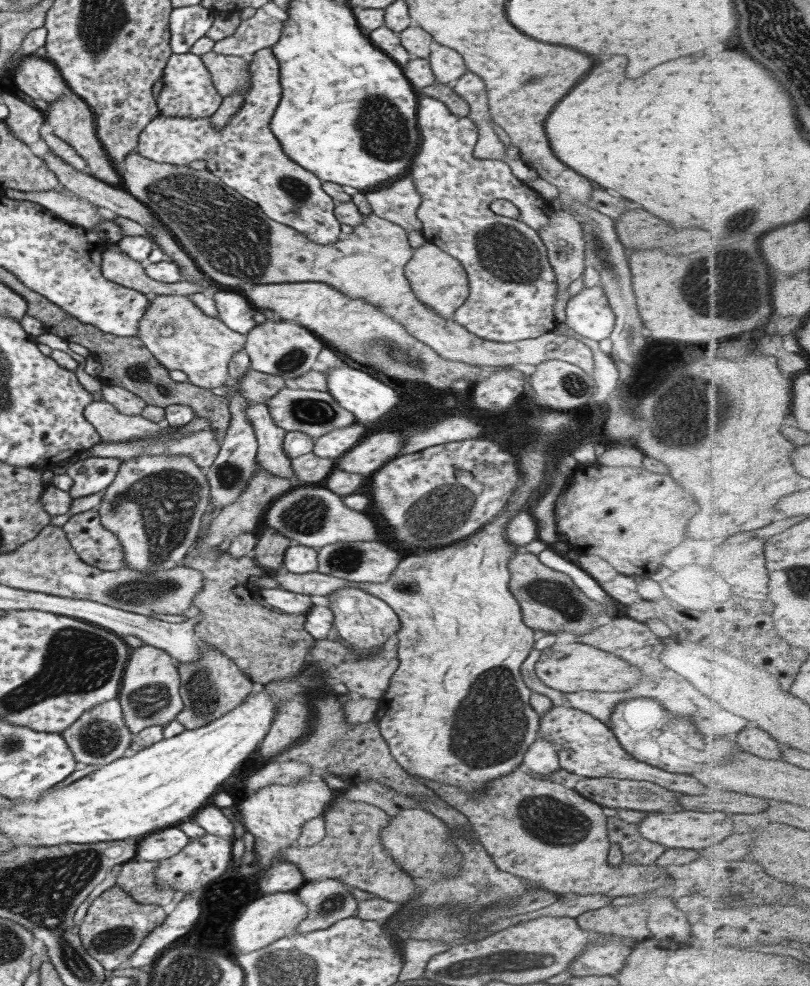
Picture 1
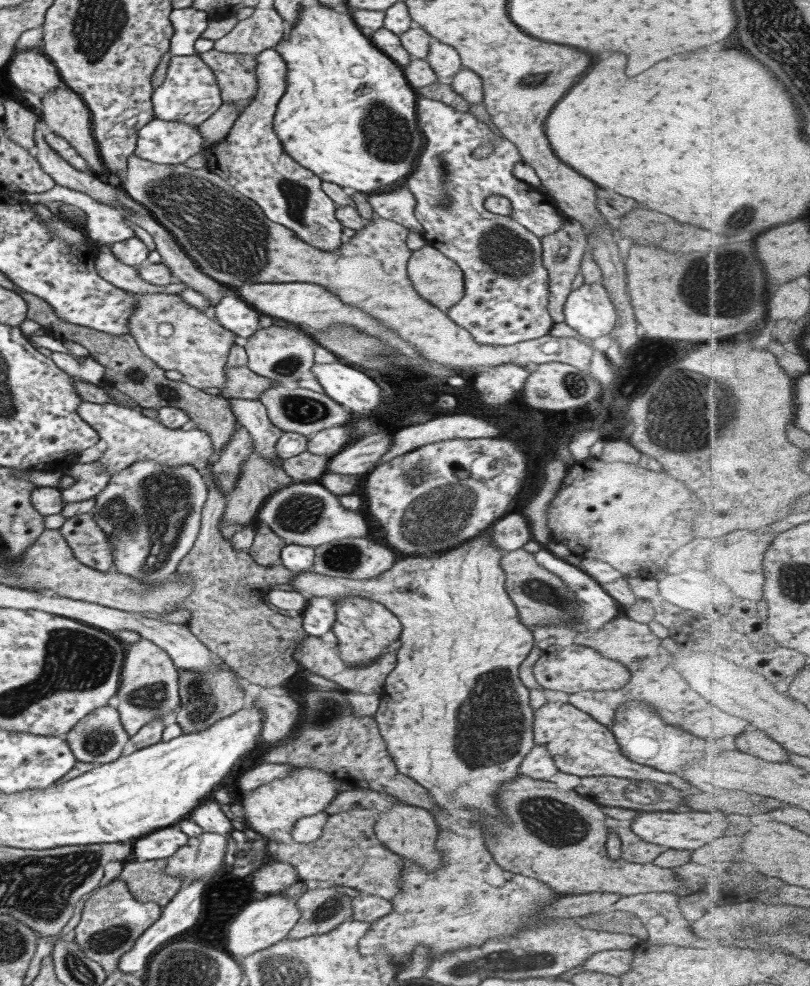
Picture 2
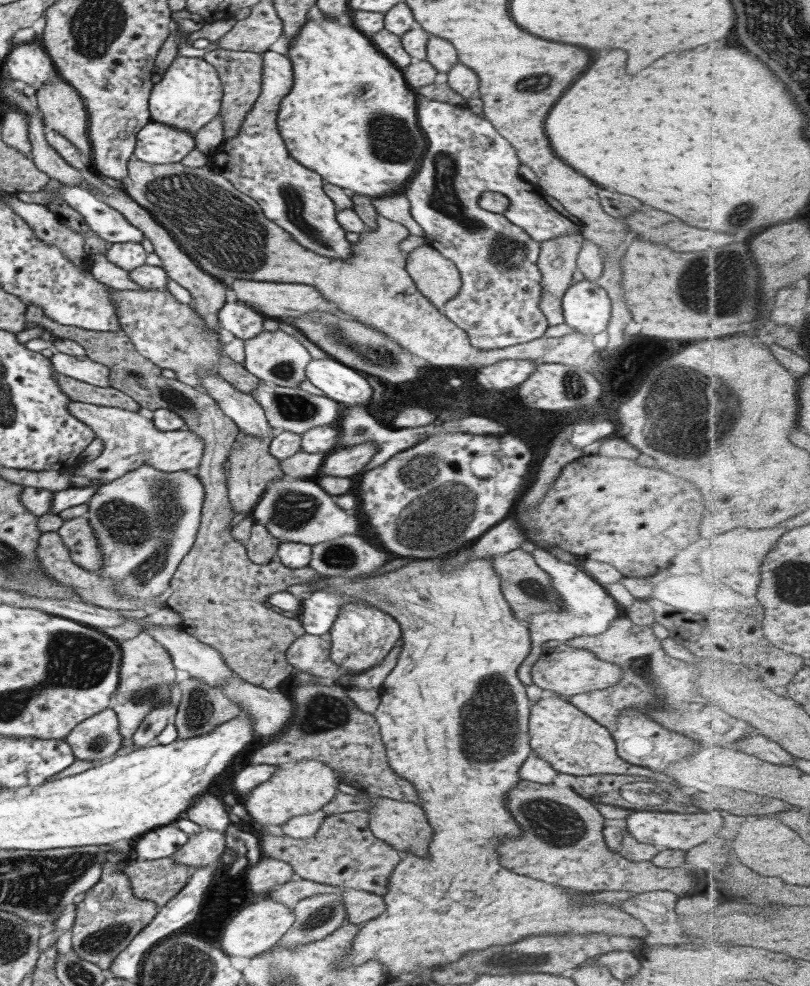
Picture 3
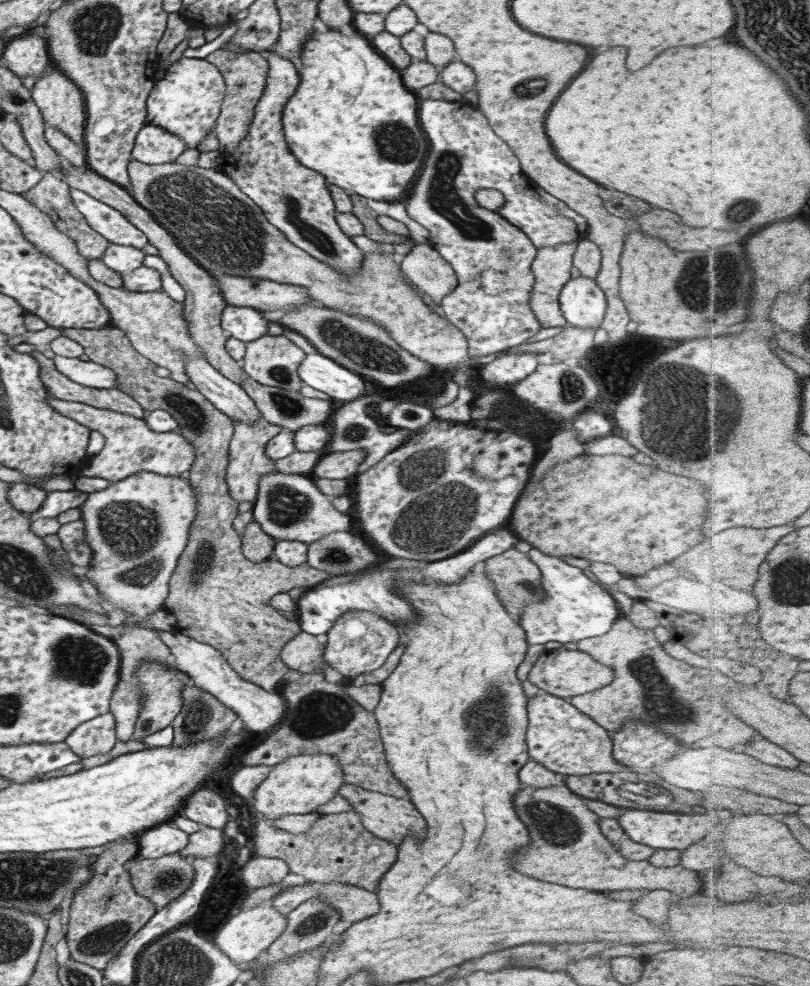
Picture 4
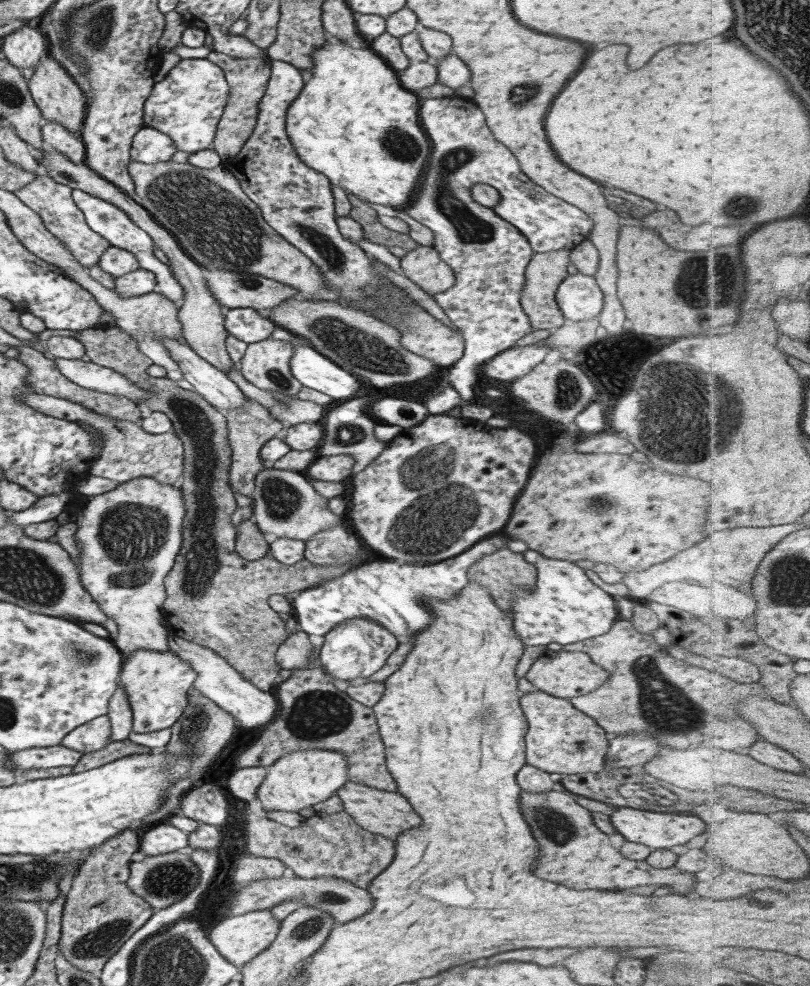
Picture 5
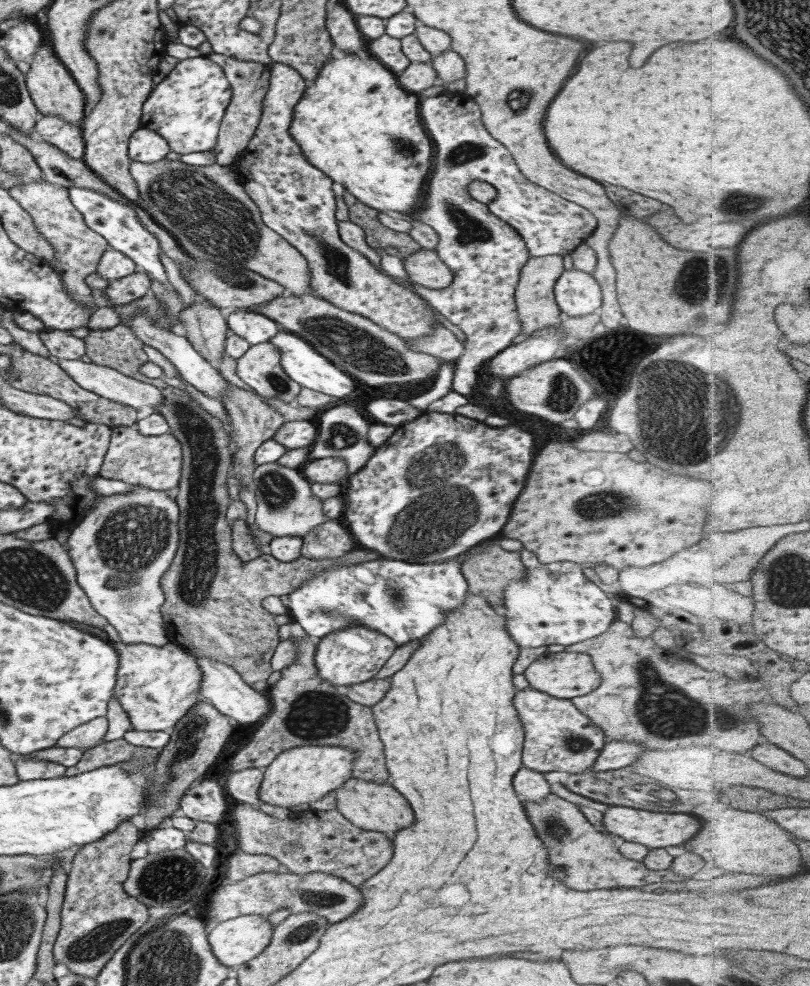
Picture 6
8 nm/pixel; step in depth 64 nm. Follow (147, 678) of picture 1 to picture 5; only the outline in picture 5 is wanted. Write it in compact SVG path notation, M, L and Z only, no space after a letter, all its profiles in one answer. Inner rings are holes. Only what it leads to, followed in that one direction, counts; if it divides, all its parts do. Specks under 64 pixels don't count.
M150 477L119 483L110 492L89 496L77 512L80 582L107 618L116 622L118 638L112 642L124 659L141 648L169 650L168 630L161 623L166 601L164 579L182 548L185 514L182 489ZM122 685L114 692L111 697L107 715L110 717L112 725L112 741L122 741L129 738L133 731L133 712L131 706L128 706L128 696L124 692Z

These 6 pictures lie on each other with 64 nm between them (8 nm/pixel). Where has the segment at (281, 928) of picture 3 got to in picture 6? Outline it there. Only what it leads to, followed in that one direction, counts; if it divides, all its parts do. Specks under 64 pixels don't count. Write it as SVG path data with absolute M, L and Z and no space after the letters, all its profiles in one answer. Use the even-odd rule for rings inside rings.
M250 915L234 917L224 922L209 927L207 933L208 942L216 958L224 964L236 970L241 964L256 958L272 940L274 927L265 916Z

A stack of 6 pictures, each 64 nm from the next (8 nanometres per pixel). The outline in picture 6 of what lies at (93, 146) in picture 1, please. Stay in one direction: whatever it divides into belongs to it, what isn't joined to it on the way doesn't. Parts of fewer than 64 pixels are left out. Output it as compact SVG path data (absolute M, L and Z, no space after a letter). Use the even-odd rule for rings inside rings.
M47 31L42 32L44 33L43 40L31 59L30 71L25 76L28 93L41 116L58 116L68 123L81 126L83 118L86 116L84 94L55 54Z

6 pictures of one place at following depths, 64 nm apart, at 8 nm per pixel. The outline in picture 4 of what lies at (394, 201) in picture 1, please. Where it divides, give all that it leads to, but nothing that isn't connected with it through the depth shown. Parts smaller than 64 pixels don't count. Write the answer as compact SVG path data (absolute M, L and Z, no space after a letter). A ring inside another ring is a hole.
M366 199L366 202L368 203L368 208L372 208L377 215L389 217L404 223L408 227L409 236L416 244L428 243L430 238L428 230L408 216L406 200L385 203L384 201Z

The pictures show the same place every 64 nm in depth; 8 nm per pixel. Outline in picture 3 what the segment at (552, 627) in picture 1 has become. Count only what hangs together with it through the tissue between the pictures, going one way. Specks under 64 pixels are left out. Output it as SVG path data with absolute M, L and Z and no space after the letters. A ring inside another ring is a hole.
M522 549L506 552L493 558L492 568L500 576L502 596L518 621L526 623L531 614L559 610L560 598L556 598L556 590L550 586L550 576L538 566L531 553Z

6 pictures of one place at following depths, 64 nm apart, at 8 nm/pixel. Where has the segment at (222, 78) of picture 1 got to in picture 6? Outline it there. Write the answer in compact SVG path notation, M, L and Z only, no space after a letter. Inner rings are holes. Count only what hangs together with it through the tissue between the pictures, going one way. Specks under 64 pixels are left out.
M214 52L208 54L207 57L222 67L232 90L231 102L226 108L224 118L220 125L215 152L217 163L228 167L241 157L259 125L263 112L264 98L266 98L269 88L271 69L262 63L236 60Z

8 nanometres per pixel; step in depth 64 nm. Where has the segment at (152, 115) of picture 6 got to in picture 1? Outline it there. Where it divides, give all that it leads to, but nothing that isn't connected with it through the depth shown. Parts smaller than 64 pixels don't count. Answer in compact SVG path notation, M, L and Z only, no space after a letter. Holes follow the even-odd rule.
M186 53L172 54L163 70L164 86L158 99L158 116L164 118L206 118L212 116L223 102L201 56Z

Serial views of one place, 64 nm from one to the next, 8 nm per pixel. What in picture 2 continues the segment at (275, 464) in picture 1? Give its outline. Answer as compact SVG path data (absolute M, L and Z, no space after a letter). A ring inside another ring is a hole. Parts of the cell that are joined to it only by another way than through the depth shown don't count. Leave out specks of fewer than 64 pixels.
M227 398L231 404L231 411L237 422L250 433L255 444L255 452L263 458L273 460L275 464L283 466L283 458L276 452L277 440L282 436L283 430L274 426L267 415L264 404L258 399Z

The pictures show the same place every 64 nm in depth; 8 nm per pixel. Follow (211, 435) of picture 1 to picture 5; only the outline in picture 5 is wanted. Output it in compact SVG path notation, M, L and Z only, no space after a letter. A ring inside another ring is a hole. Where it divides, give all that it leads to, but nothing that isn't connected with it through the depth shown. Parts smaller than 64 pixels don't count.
M38 393L21 394L19 399L35 408L38 412L59 418L62 420L84 422L95 428L105 437L99 457L91 466L90 474L105 479L116 481L118 484L128 482L132 479L150 477L157 480L157 483L173 485L184 470L184 443L172 431L164 434L152 434L146 432L140 422L113 419L90 411L89 408L70 402L66 399L59 399L54 396L46 396Z

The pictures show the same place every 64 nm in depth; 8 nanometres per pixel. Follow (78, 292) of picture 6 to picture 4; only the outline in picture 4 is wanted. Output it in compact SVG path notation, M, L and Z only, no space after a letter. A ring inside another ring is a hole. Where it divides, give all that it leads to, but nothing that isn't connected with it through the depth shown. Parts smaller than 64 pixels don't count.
M52 172L43 173L41 181L27 190L26 196L28 200L34 205L40 208L46 216L50 216L50 220L54 222L54 226L63 233L68 233L75 241L78 250L88 260L100 259L105 253L105 250L111 245L101 234L98 234L92 227L90 227L84 216L74 206L72 199L70 198L70 186L66 182L60 180L58 176L54 176Z

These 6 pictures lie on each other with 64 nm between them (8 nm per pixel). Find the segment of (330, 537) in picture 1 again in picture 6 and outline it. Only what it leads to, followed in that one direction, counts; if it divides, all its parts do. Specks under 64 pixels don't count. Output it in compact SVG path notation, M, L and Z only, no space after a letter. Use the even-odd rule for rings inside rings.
M277 462L264 463L255 468L251 484L257 500L257 511L255 512L256 526L274 537L300 536L303 538L313 528L329 520L323 511L323 500L313 493L311 483L307 477L301 474L300 469L288 468Z

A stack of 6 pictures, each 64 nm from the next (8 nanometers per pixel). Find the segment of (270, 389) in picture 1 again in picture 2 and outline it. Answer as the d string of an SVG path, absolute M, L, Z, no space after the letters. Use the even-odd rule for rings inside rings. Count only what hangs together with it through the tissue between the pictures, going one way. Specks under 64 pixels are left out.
M247 365L244 366L225 366L227 381L225 382L223 396L226 398L247 398L256 400L263 390L274 387L275 380L270 380L265 376L257 375L252 372Z

